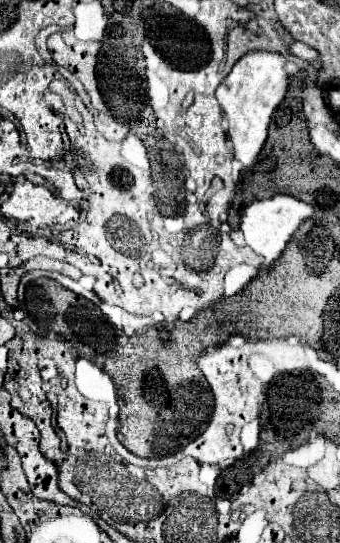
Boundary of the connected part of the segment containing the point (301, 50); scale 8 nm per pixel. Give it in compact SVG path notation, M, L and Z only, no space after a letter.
M295 41L289 44L288 48L291 54L300 57L304 60L311 62L319 61L319 55L317 51L300 41Z

